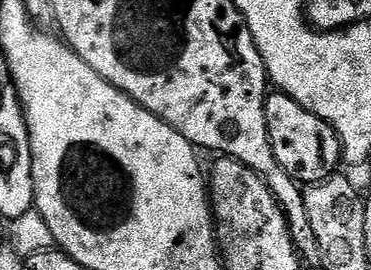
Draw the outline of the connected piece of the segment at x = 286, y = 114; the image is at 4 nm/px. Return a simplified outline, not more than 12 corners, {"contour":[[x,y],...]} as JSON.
{"contour":[[271,92],[265,128],[300,184],[340,169],[343,146],[321,116]]}

